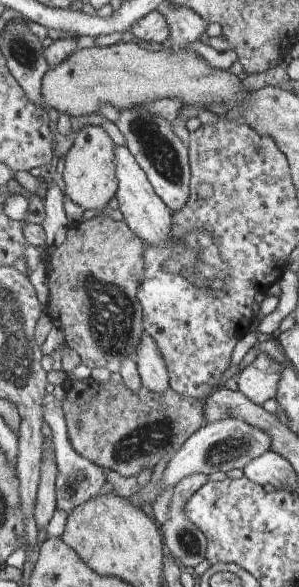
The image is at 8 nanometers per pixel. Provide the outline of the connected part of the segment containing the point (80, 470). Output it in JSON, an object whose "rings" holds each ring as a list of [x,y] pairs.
{"rings":[[[49,392],[43,399],[44,418],[52,431],[53,451],[58,469],[56,475],[56,509],[69,513],[88,499],[99,496],[101,487],[107,481],[107,473],[103,466],[93,463],[90,459],[77,453],[68,438],[66,421],[64,420],[62,401],[53,392]]]}

